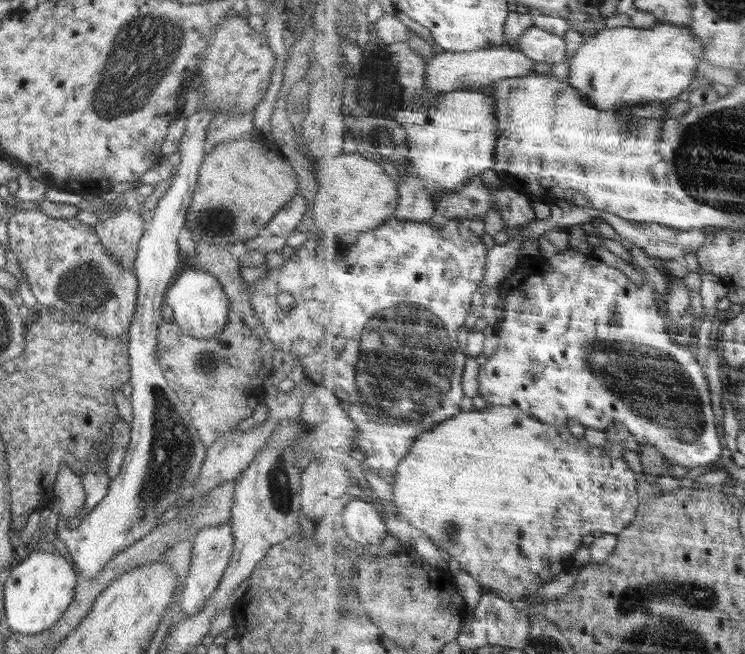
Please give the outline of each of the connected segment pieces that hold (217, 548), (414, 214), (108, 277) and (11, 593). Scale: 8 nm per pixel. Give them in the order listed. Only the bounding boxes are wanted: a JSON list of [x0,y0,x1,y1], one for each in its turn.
[[180,520,233,617],[395,87,500,223],[6,209,137,338],[4,550,78,634]]

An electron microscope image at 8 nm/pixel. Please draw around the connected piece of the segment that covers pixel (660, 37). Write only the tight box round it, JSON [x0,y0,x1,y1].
[568,23,705,113]

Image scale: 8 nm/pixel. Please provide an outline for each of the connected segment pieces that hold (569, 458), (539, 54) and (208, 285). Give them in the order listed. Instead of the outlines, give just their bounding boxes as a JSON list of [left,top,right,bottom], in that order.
[[393,406,641,600],[520,25,569,63],[165,268,230,339]]

